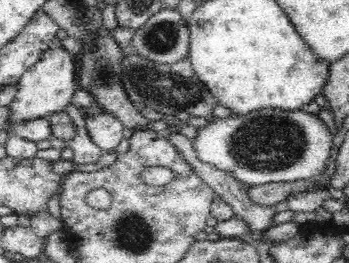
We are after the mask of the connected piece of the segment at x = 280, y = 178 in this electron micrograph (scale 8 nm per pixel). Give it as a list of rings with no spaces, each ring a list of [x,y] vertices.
[[[261,109],[243,117],[212,116],[206,126],[197,127],[197,136],[192,139],[199,160],[211,163],[217,170],[230,172],[240,183],[251,186],[268,182],[295,182],[319,176],[331,158],[333,146],[333,134],[329,126],[319,115],[305,110],[283,112],[281,109]]]

